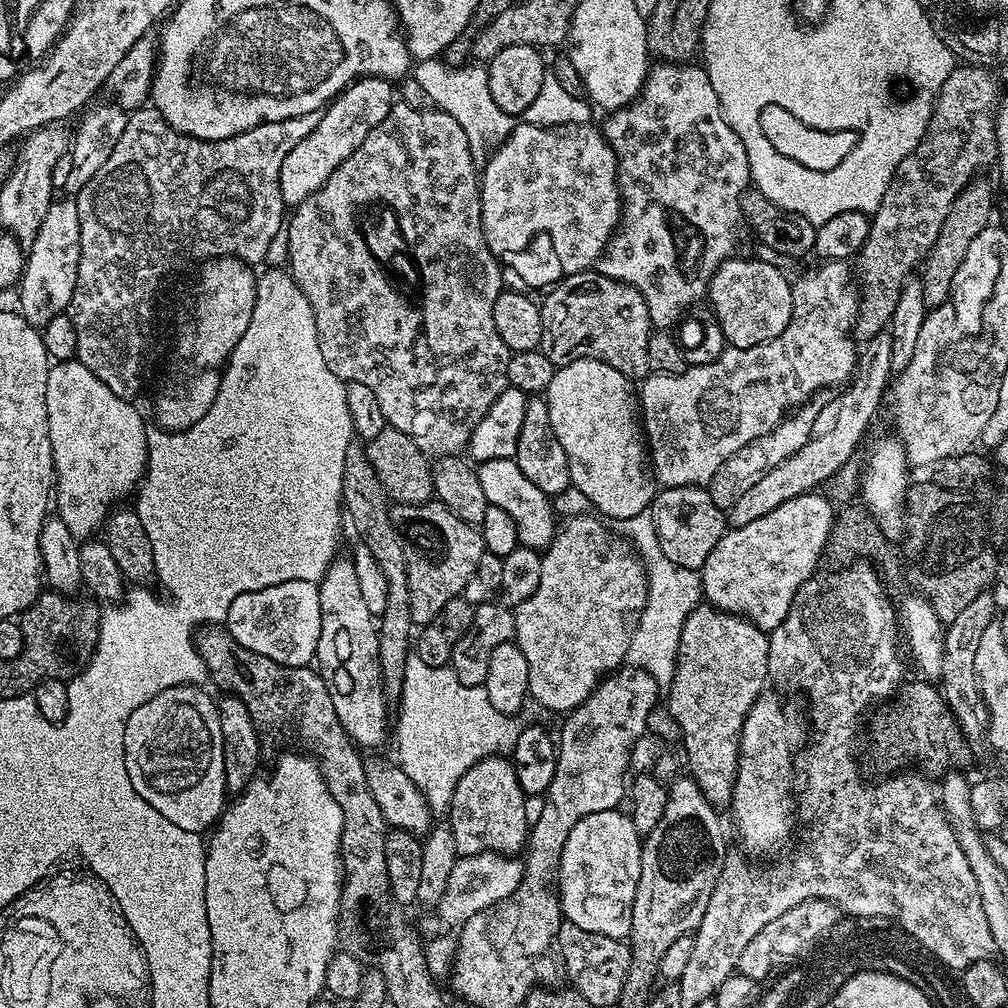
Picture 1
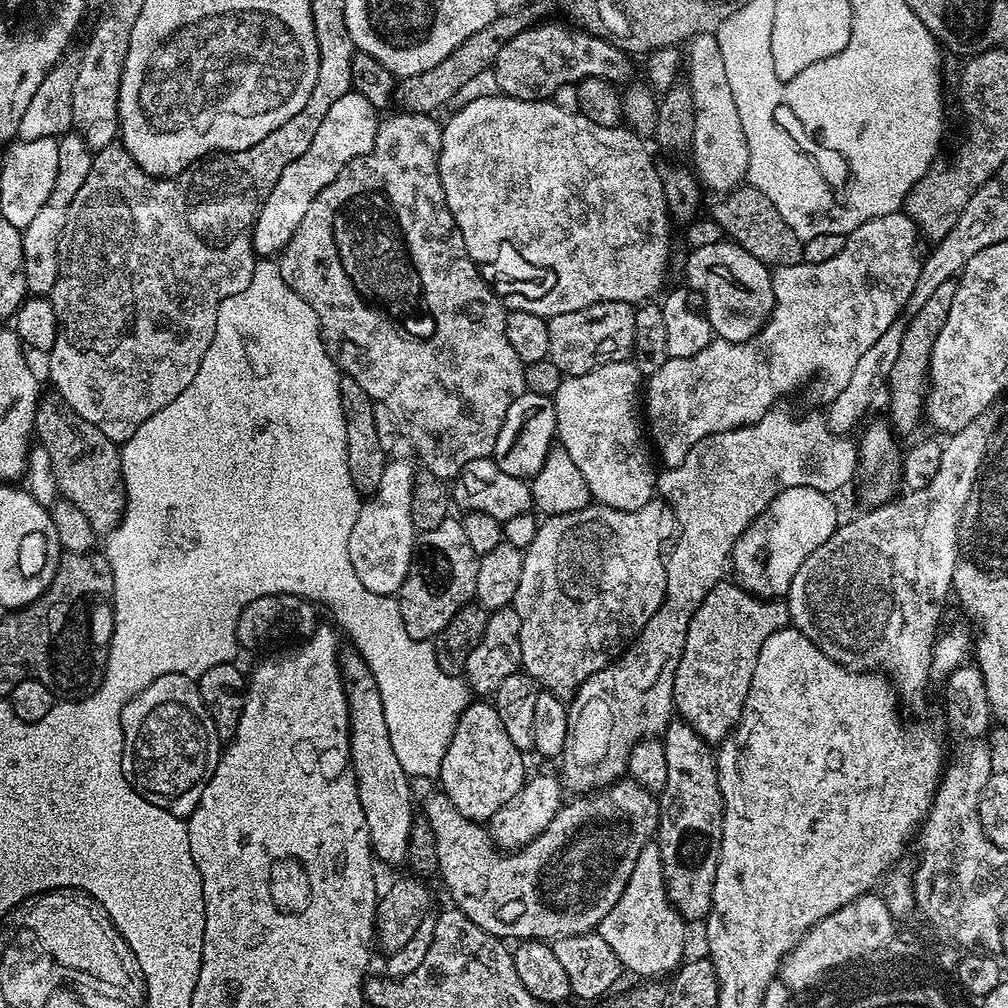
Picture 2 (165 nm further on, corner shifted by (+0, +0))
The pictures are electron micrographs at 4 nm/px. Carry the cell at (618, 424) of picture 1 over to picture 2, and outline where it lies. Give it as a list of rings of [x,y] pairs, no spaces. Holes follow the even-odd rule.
[[[631,359],[598,366],[581,376],[567,377],[558,386],[554,399],[559,447],[564,448],[566,454],[574,458],[578,470],[582,470],[582,478],[586,478],[586,486],[590,486],[593,501],[627,512],[650,503],[658,492],[658,468],[652,465],[654,452],[646,443],[642,427],[642,377]]]

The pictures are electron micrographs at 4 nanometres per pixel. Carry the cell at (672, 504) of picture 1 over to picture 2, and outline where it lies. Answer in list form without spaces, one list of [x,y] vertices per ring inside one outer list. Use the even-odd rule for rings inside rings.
[[[777,406],[753,424],[702,438],[702,442],[695,444],[678,466],[665,467],[657,475],[659,499],[670,508],[672,504],[680,519],[676,545],[673,546],[672,553],[667,553],[664,562],[664,601],[635,640],[612,663],[598,670],[598,674],[586,678],[575,696],[571,697],[568,704],[566,746],[564,753],[558,757],[558,779],[565,793],[587,794],[616,783],[628,771],[630,750],[634,750],[638,742],[659,737],[667,728],[668,721],[674,716],[674,674],[686,646],[686,630],[690,626],[690,618],[694,610],[702,606],[702,598],[706,598],[706,594],[710,594],[710,590],[714,590],[714,586],[718,586],[729,575],[732,551],[738,538],[768,509],[768,504],[779,494],[781,488],[810,486],[819,492],[836,494],[839,488],[846,487],[851,482],[852,475],[855,477],[858,472],[858,444],[855,439],[848,439],[852,438],[833,432],[823,415],[795,416],[794,413],[787,412],[784,406]]]

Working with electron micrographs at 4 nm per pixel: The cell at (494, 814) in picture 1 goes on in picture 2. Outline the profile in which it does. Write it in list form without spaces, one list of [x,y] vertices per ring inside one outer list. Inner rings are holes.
[[[472,702],[458,718],[458,726],[450,738],[450,746],[446,746],[446,754],[442,758],[438,777],[439,787],[450,798],[450,802],[454,802],[454,806],[458,806],[462,814],[466,814],[466,818],[488,822],[495,812],[502,810],[502,806],[509,804],[522,790],[526,779],[524,760],[526,760],[525,753],[520,752],[518,746],[514,746],[514,742],[510,742],[510,738],[506,735],[506,726],[502,726],[502,718],[498,718],[495,703]]]

